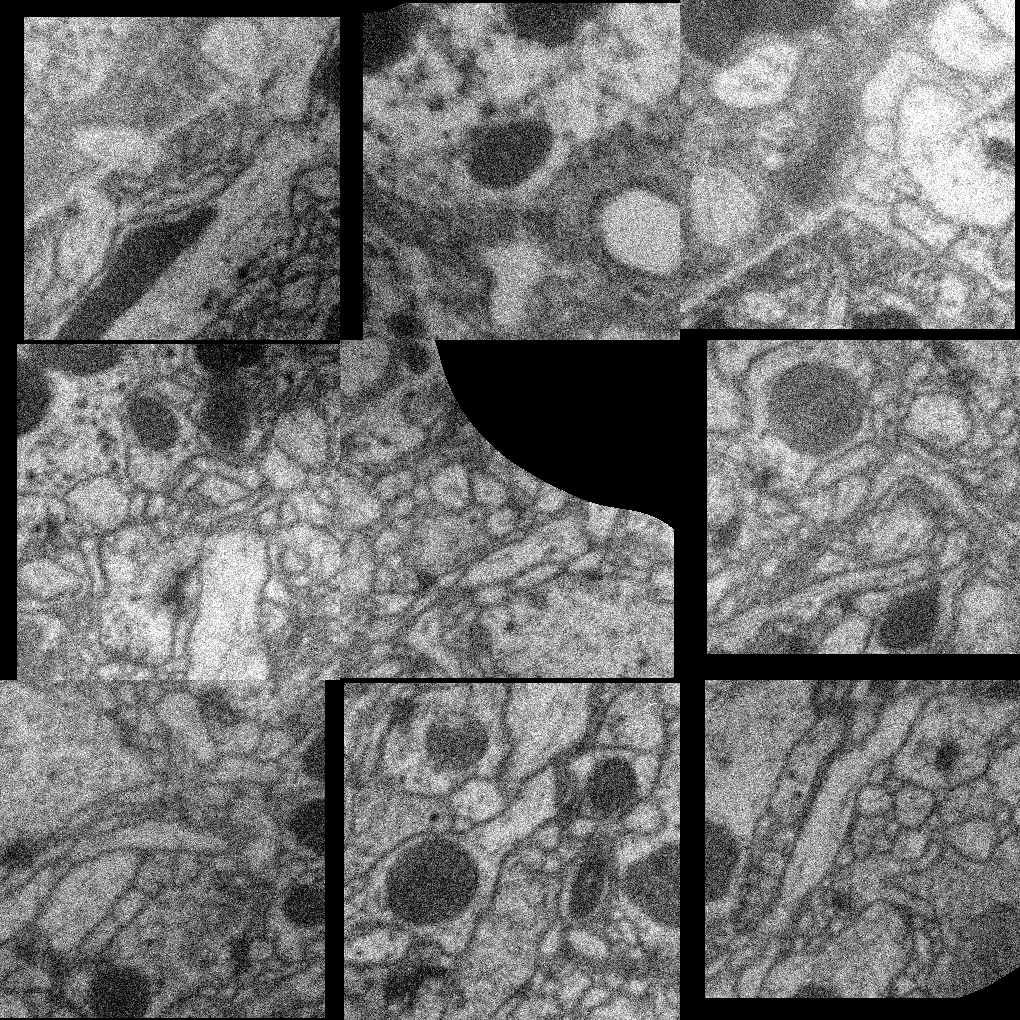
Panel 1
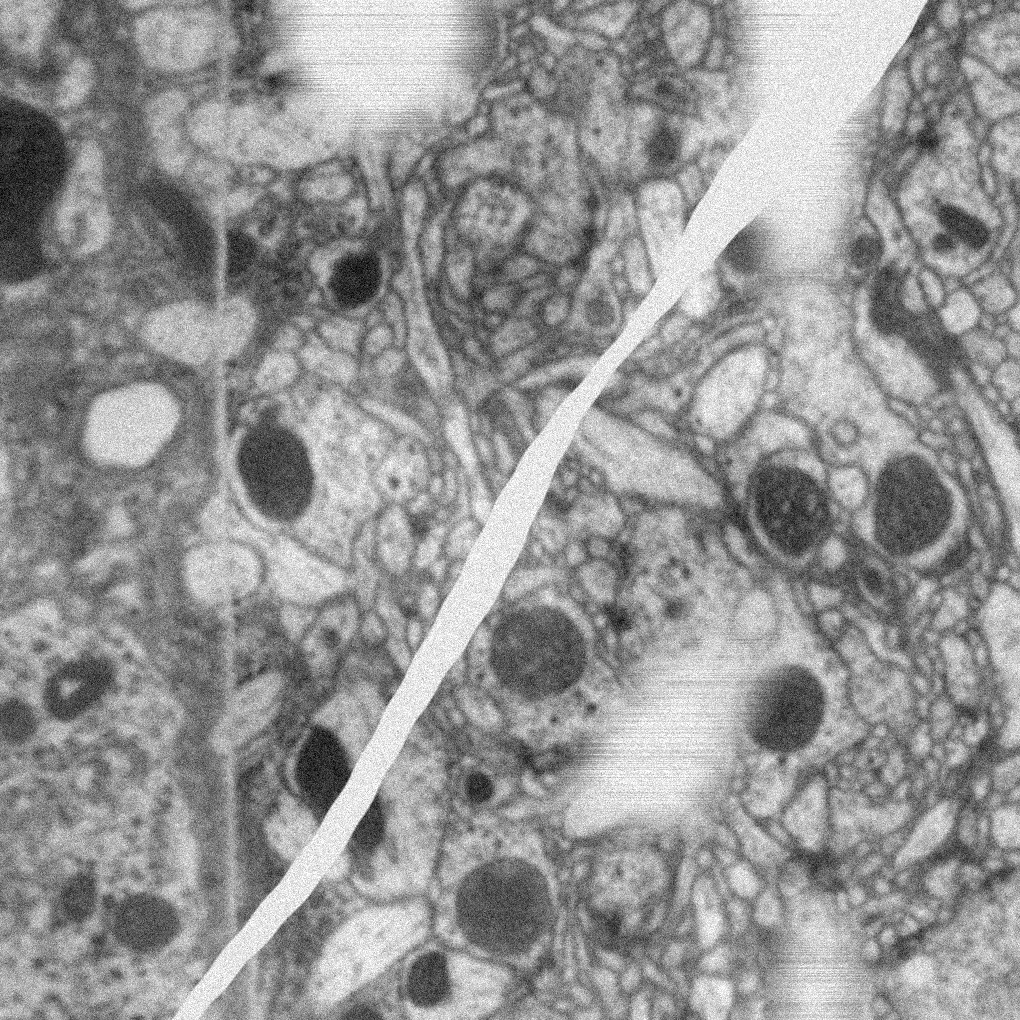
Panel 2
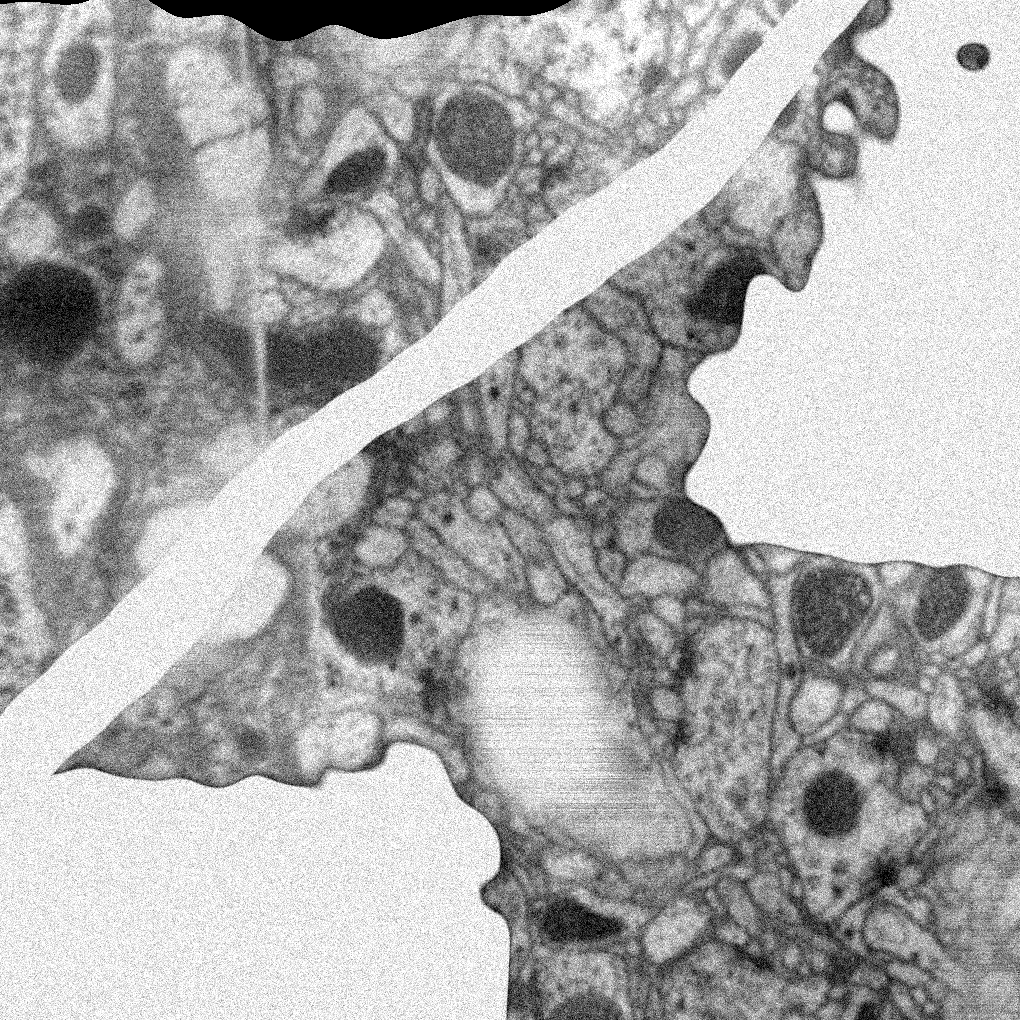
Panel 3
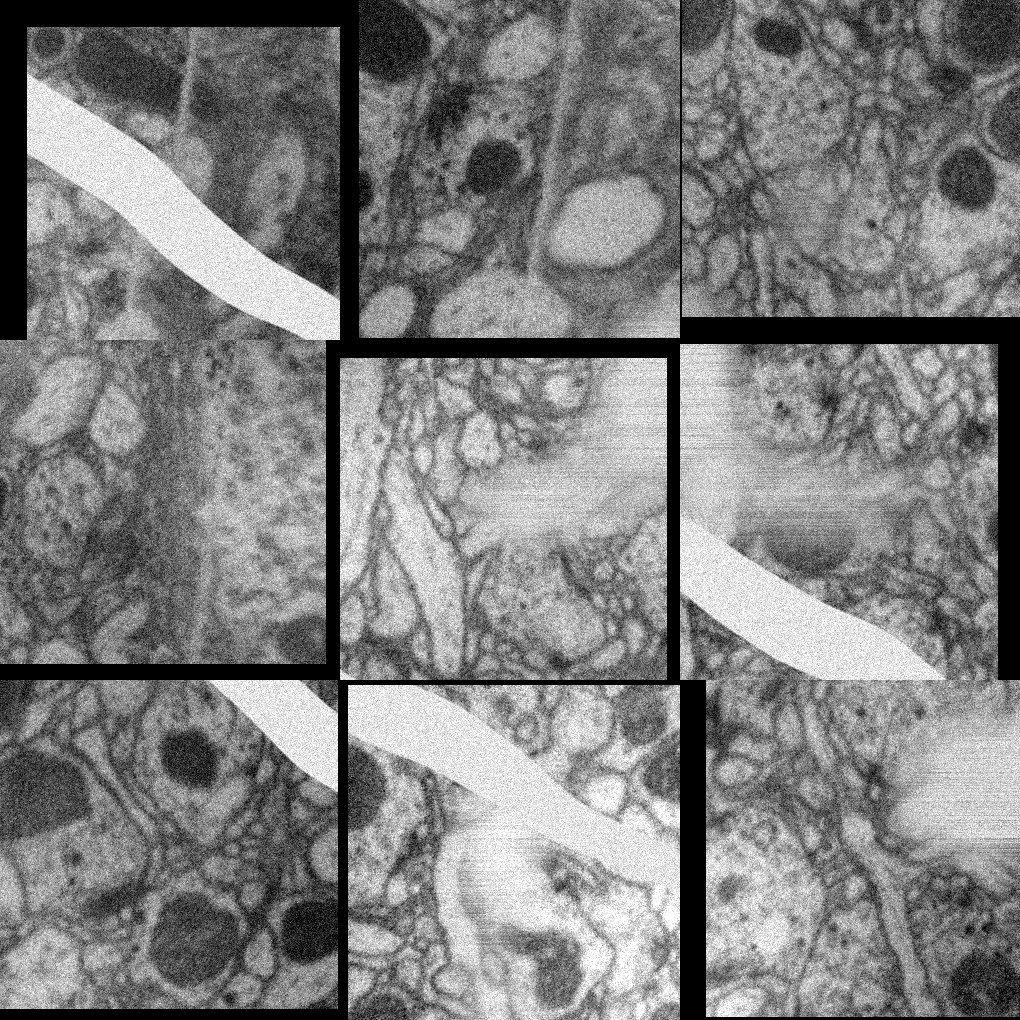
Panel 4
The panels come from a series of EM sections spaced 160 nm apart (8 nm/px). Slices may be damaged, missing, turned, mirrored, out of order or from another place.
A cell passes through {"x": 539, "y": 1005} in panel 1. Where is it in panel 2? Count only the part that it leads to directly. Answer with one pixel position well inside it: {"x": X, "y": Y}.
{"x": 945, "y": 713}

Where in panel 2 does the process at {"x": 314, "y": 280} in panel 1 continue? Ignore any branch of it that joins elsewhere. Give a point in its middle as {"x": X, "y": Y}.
{"x": 484, "y": 714}

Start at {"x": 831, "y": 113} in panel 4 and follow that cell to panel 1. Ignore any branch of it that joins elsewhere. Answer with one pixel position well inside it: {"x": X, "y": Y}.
{"x": 953, "y": 744}

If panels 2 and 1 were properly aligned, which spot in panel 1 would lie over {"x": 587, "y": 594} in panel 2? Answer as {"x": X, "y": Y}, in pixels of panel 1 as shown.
{"x": 92, "y": 666}

